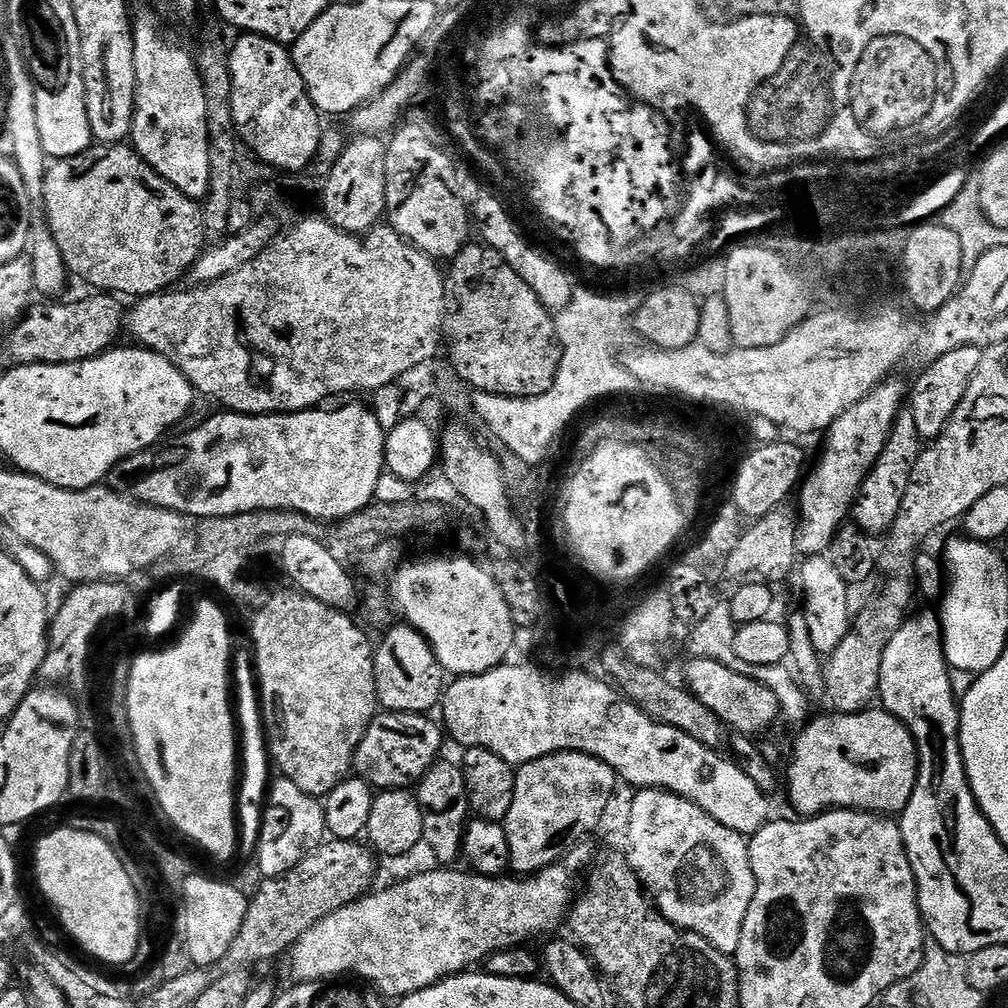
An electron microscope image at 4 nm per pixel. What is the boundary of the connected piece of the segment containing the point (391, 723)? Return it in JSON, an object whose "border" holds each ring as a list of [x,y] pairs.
{"border":[[[381,711],[372,719],[366,734],[358,742],[358,748],[352,759],[355,775],[372,785],[373,789],[376,790],[387,790],[390,788],[411,789],[442,756],[440,747],[443,746],[444,740],[446,741],[446,732],[439,723],[436,725],[431,720],[432,718],[431,715],[422,712]]]}

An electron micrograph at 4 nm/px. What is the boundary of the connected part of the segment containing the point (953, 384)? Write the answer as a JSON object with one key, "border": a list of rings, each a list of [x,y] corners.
{"border":[[[975,344],[955,348],[931,361],[929,368],[910,384],[910,407],[921,441],[934,441],[944,433],[946,422],[958,410],[958,402],[962,402],[983,357],[983,351]]]}

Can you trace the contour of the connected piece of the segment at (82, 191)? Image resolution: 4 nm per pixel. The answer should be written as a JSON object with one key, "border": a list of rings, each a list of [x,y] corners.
{"border":[[[127,143],[96,144],[74,158],[55,161],[45,174],[45,204],[48,211],[49,230],[51,230],[54,240],[58,242],[58,249],[62,252],[62,258],[65,259],[65,265],[68,267],[69,273],[73,277],[81,276],[92,287],[89,289],[99,290],[104,294],[119,294],[121,297],[132,296],[131,298],[163,294],[173,286],[179,285],[176,284],[179,280],[183,281],[187,277],[188,271],[192,269],[192,263],[200,257],[201,252],[206,247],[206,241],[204,241],[204,238],[206,239],[204,214],[201,205],[190,199],[186,194],[182,194],[182,190],[178,190],[170,182],[166,182],[166,178],[162,178],[162,174],[158,174],[153,170],[137,154],[135,148]]]}

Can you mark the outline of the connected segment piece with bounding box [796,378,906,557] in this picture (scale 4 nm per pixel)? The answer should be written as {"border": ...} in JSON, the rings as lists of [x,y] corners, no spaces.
{"border":[[[897,378],[883,380],[862,402],[850,406],[850,410],[843,412],[826,430],[828,441],[824,444],[824,457],[816,464],[816,469],[803,477],[798,488],[800,494],[800,508],[798,507],[798,523],[796,525],[796,551],[805,557],[824,554],[832,547],[832,540],[836,531],[849,519],[852,506],[856,503],[856,495],[862,482],[868,477],[869,470],[878,462],[882,450],[892,433],[894,422],[898,418],[900,409],[906,404],[906,384]]]}

